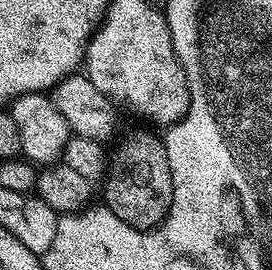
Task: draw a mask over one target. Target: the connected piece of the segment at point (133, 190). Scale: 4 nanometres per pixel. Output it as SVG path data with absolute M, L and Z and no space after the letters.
M135 134L125 139L123 147L116 154L114 151L113 165L101 189L106 209L113 211L116 218L138 230L154 231L166 218L175 191L173 167L164 139L151 134Z

